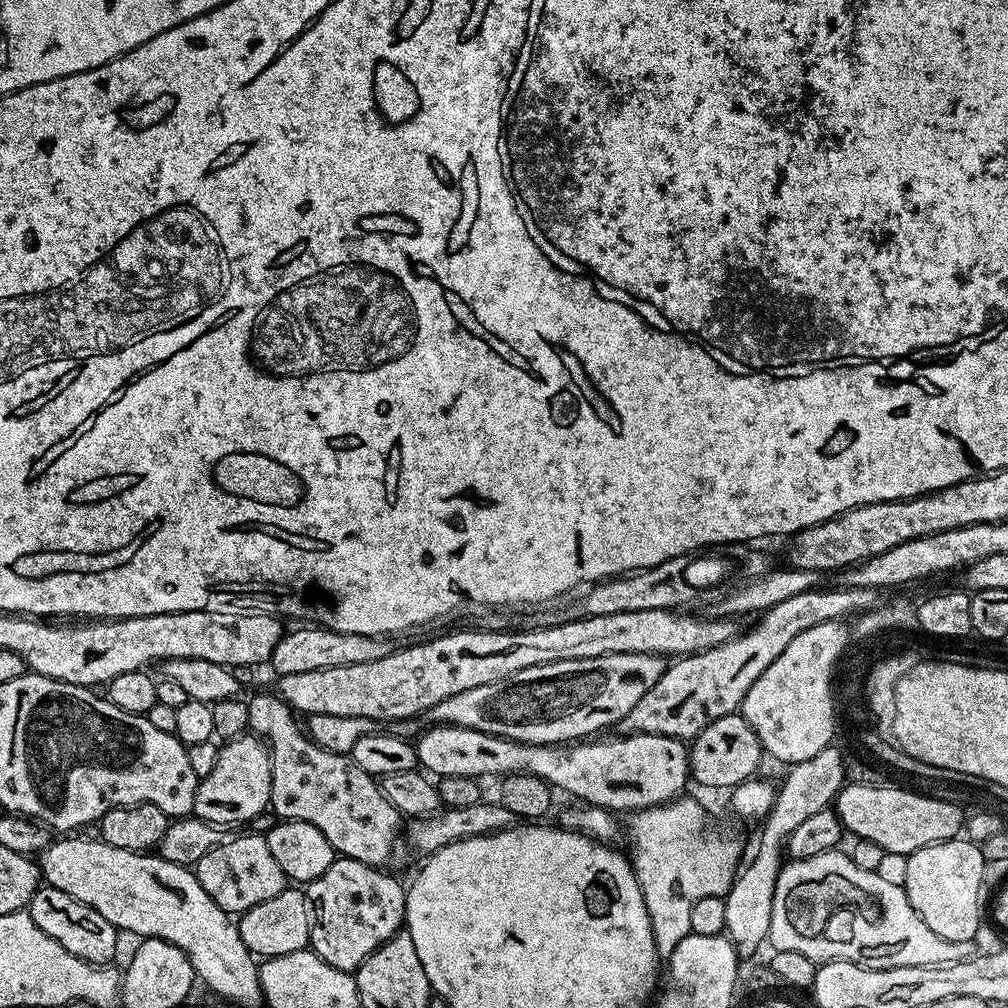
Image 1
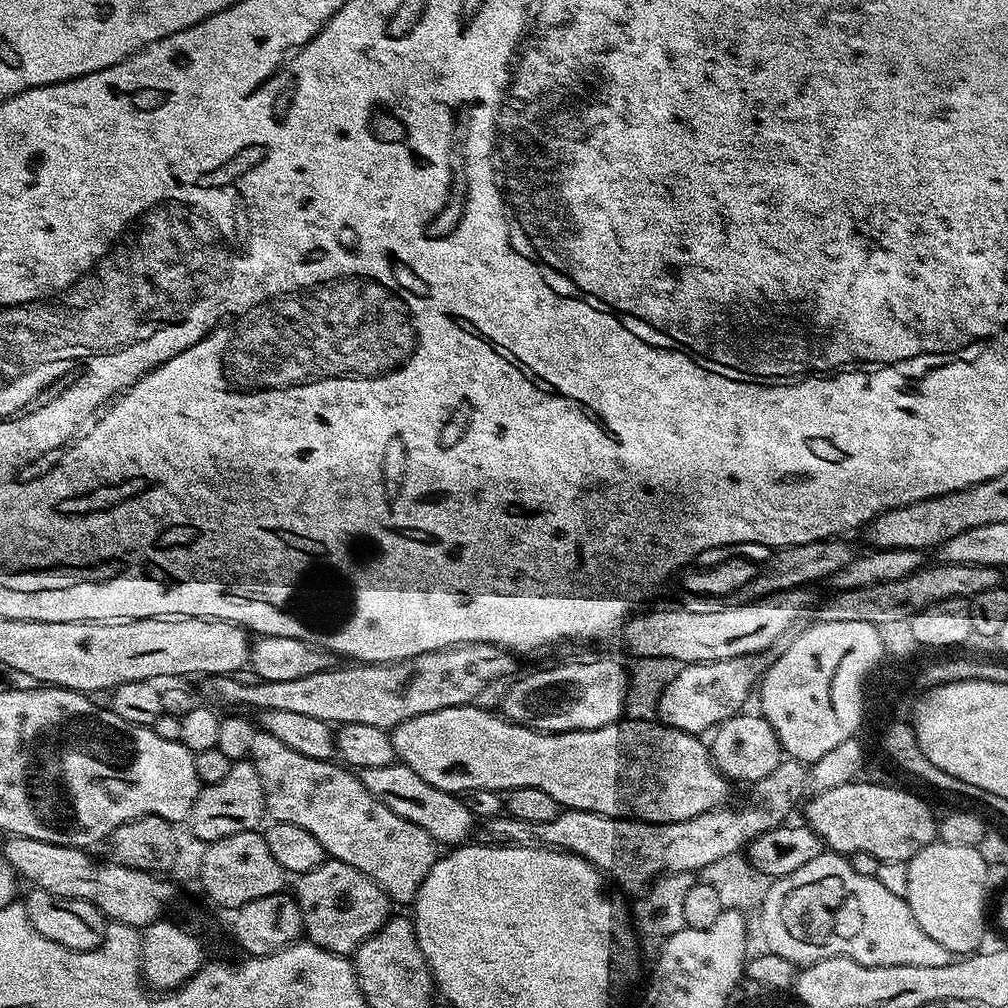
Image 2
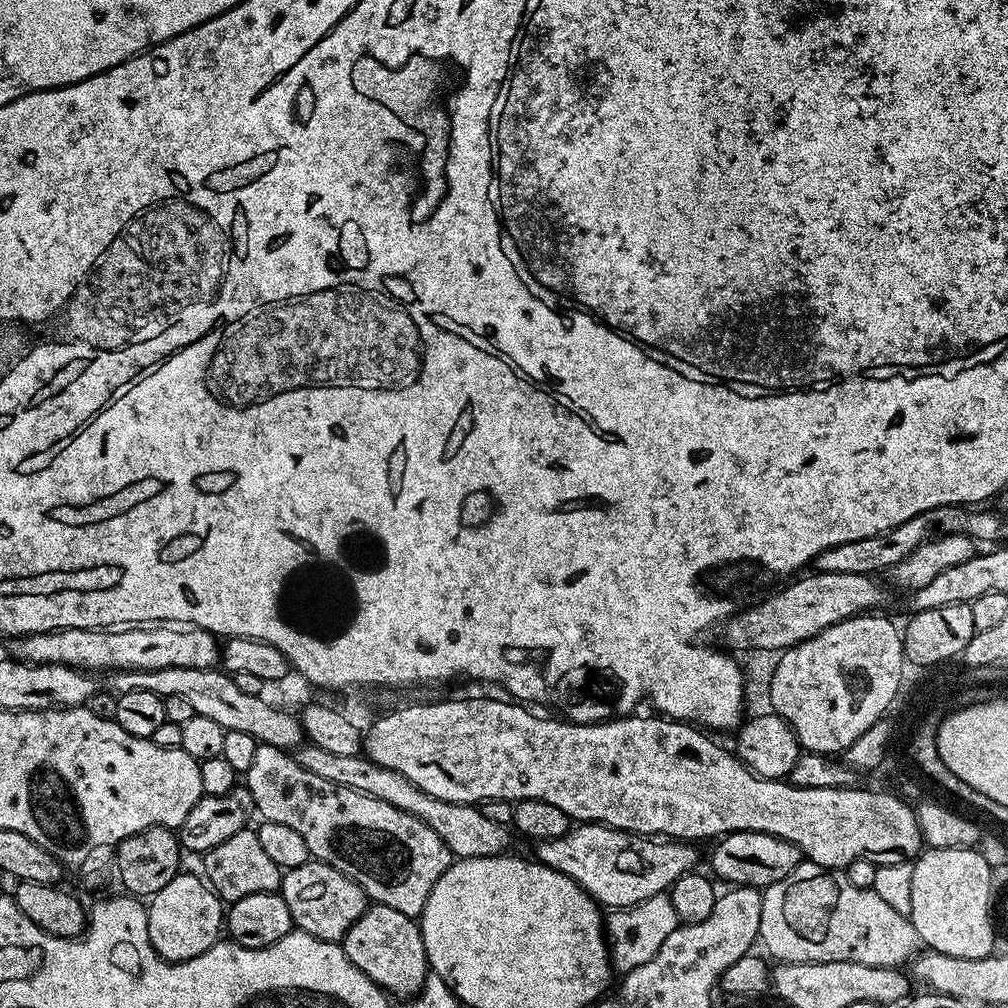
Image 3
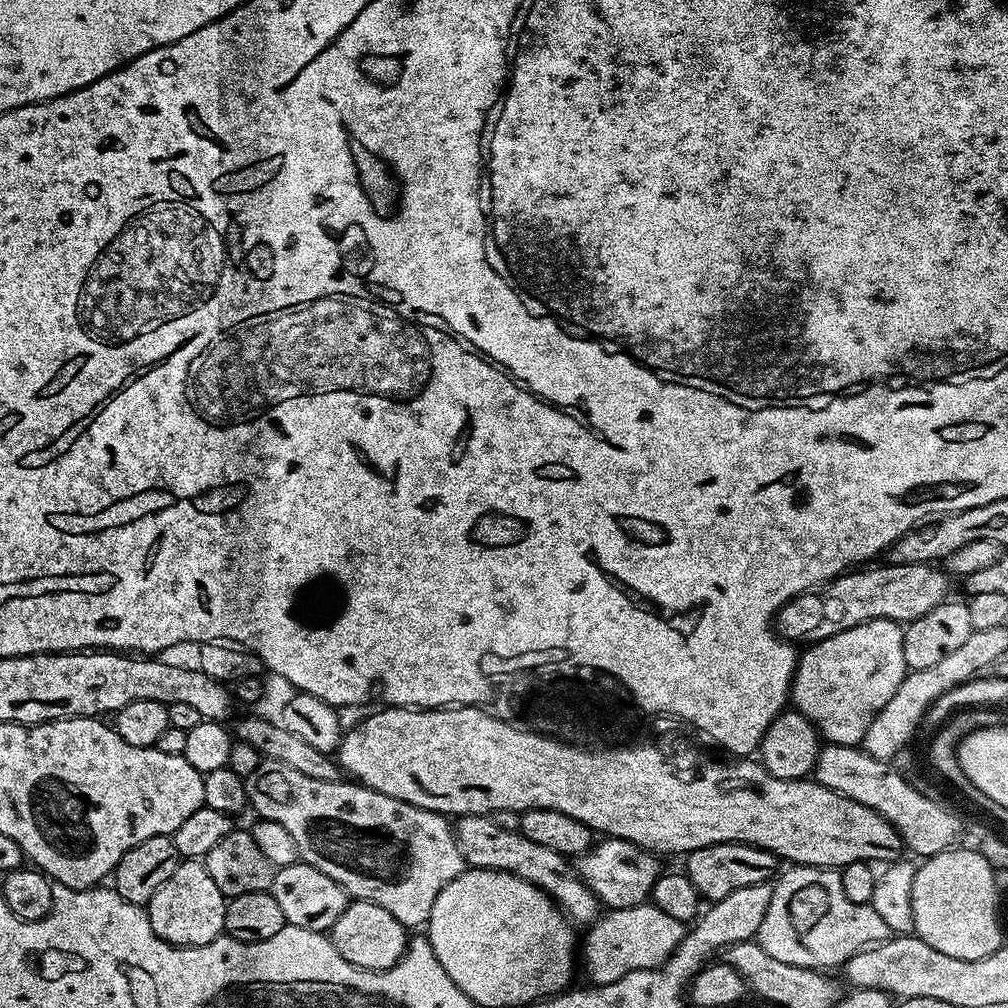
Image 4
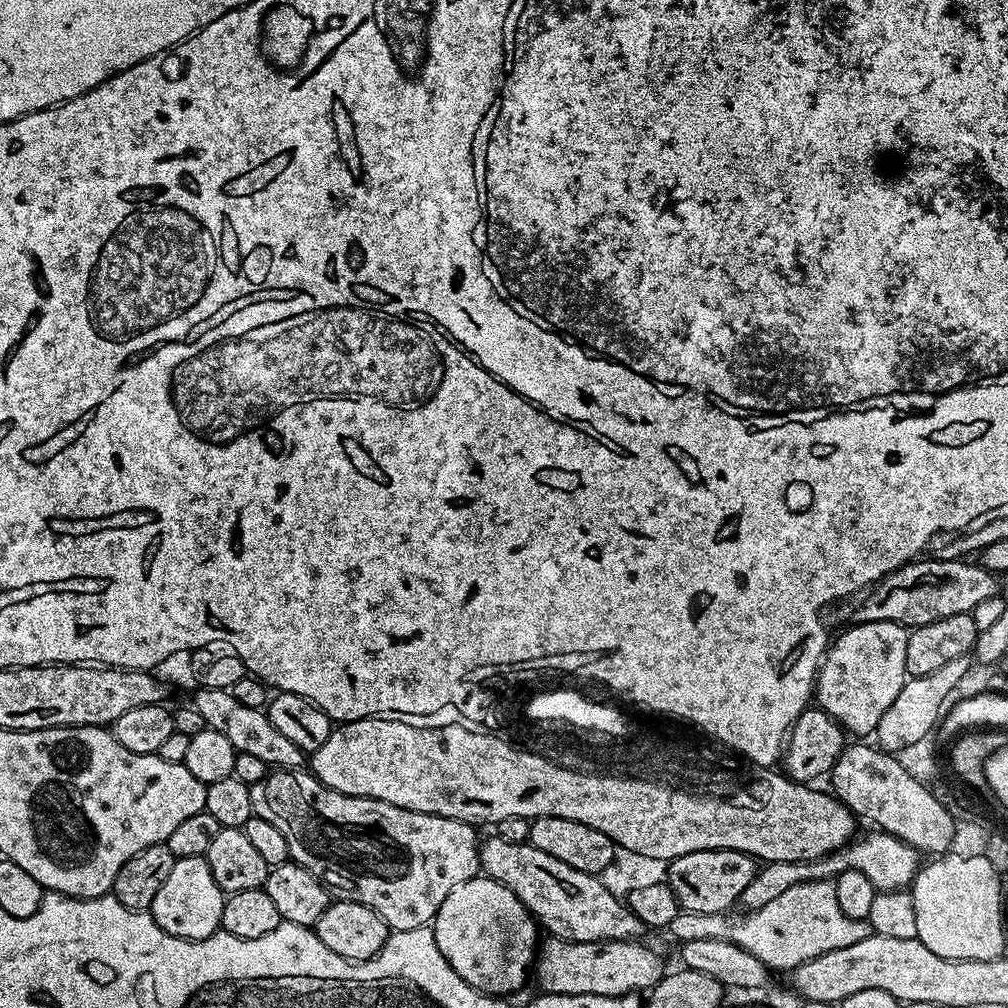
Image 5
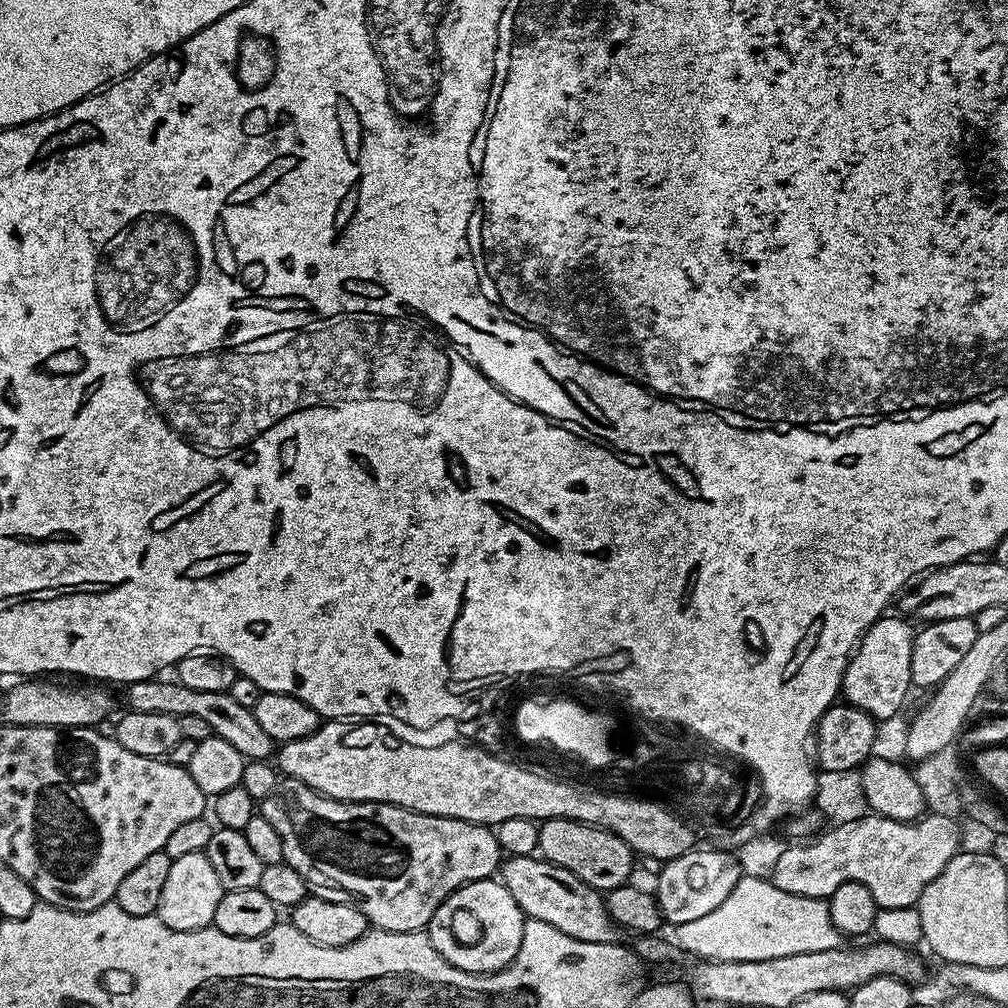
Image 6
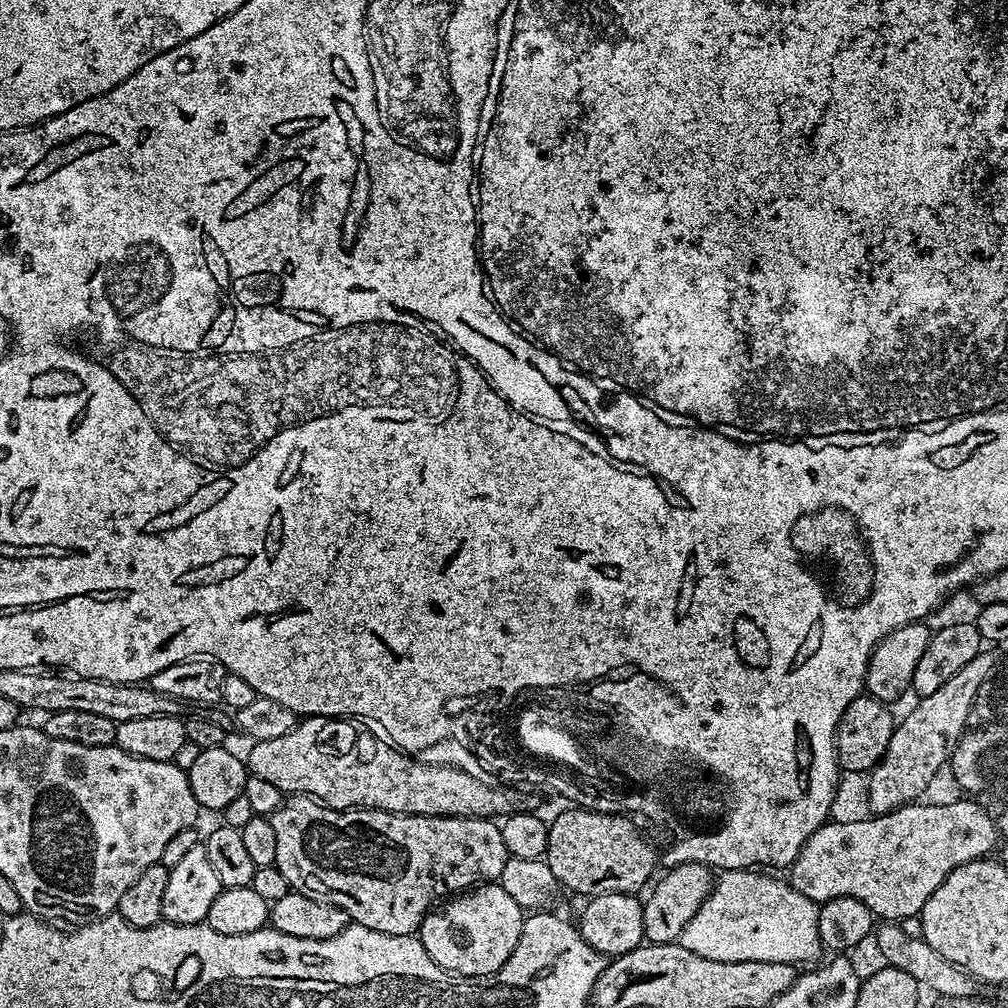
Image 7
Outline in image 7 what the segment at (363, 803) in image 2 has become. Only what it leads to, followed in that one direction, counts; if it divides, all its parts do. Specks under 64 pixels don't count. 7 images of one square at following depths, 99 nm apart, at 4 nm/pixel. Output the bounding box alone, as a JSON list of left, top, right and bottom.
[270,794,510,936]

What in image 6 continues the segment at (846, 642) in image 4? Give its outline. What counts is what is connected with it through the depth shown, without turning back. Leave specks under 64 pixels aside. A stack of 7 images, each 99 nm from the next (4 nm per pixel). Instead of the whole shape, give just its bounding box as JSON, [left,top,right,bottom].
[842,614,914,722]

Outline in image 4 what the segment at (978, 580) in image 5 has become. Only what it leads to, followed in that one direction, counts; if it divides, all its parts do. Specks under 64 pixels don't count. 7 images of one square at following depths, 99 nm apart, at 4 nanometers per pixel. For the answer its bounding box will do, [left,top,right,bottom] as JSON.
[774,562,950,642]

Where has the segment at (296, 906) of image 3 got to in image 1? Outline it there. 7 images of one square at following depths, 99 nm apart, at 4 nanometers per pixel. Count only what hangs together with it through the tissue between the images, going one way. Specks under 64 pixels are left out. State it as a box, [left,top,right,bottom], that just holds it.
[304,856,406,973]

